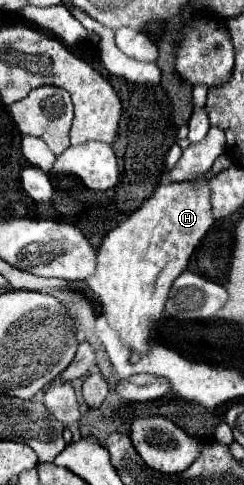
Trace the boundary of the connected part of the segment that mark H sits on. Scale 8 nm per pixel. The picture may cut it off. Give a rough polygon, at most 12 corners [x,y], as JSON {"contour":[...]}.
{"contour":[[210,176],[160,184],[86,286],[142,352],[212,224]]}

